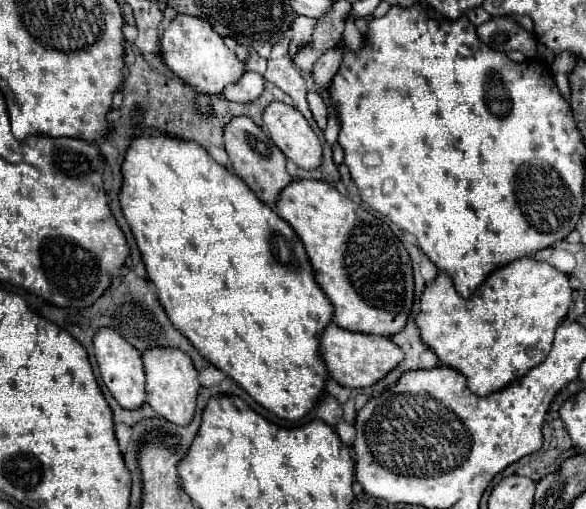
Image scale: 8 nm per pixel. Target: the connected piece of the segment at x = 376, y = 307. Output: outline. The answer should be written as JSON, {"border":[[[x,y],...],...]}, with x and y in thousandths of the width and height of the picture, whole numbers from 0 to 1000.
{"border":[[[500,352],[497,363],[490,363],[483,379],[476,379],[469,418],[480,422],[517,473],[517,485],[538,536],[538,552],[561,583],[572,607],[568,611],[572,639],[596,650],[637,654],[637,658],[671,658],[691,642],[695,619],[705,599],[701,509],[688,477],[677,470],[677,462],[664,450],[657,434],[623,415],[599,391],[585,387],[561,360],[538,352]]]}

